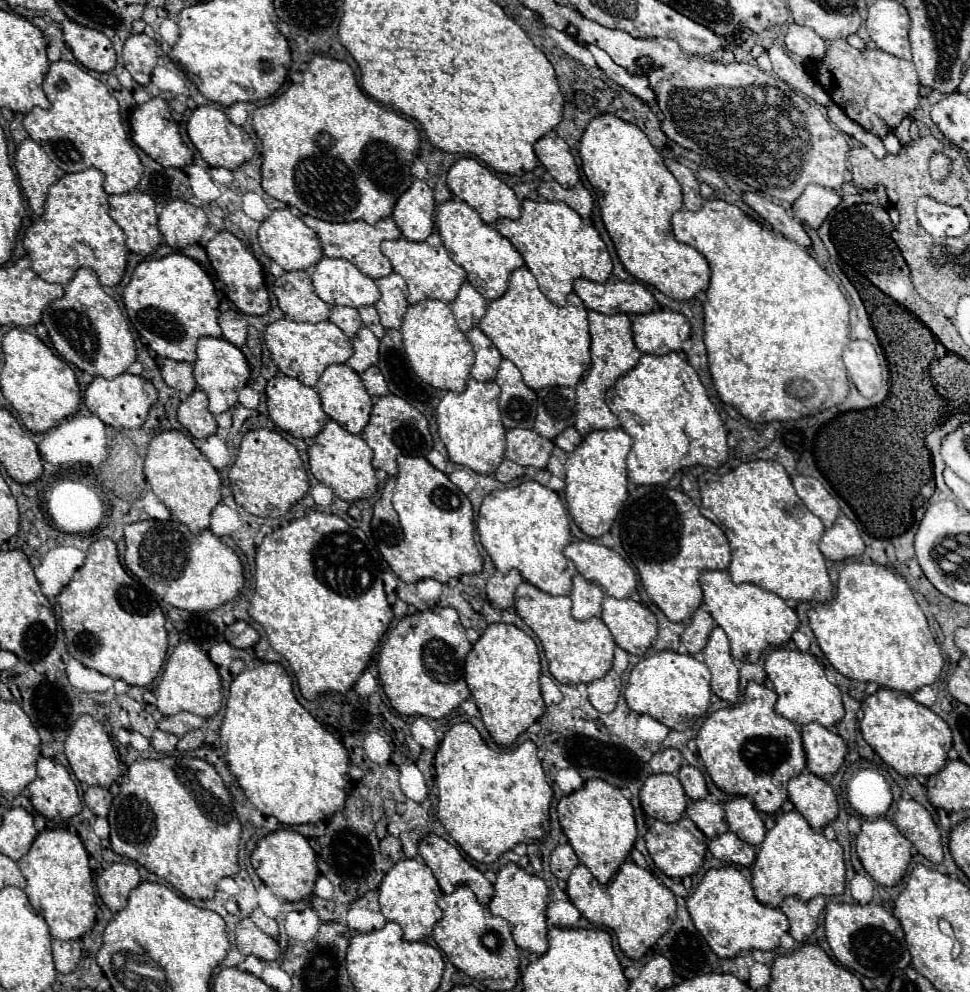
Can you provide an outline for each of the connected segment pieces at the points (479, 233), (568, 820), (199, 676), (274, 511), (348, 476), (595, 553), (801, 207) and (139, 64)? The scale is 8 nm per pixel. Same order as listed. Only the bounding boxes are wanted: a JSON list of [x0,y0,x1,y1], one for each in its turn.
[[435,199,525,301],[557,779,637,883],[155,641,221,717],[229,428,309,517],[309,421,377,503],[565,534,637,599],[791,183,841,229],[123,33,157,85]]

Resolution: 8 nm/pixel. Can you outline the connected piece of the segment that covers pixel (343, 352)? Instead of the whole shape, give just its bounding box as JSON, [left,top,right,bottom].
[263,317,353,387]

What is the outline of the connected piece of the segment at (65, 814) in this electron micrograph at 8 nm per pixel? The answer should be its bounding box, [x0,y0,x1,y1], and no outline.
[29,757,81,823]

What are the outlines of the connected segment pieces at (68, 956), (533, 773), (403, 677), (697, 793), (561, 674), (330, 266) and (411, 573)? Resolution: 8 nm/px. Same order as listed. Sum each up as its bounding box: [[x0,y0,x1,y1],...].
[[53,941,81,973],[435,723,553,863],[379,607,471,719],[679,763,709,799],[515,581,615,685],[313,257,381,309],[373,457,481,583]]

